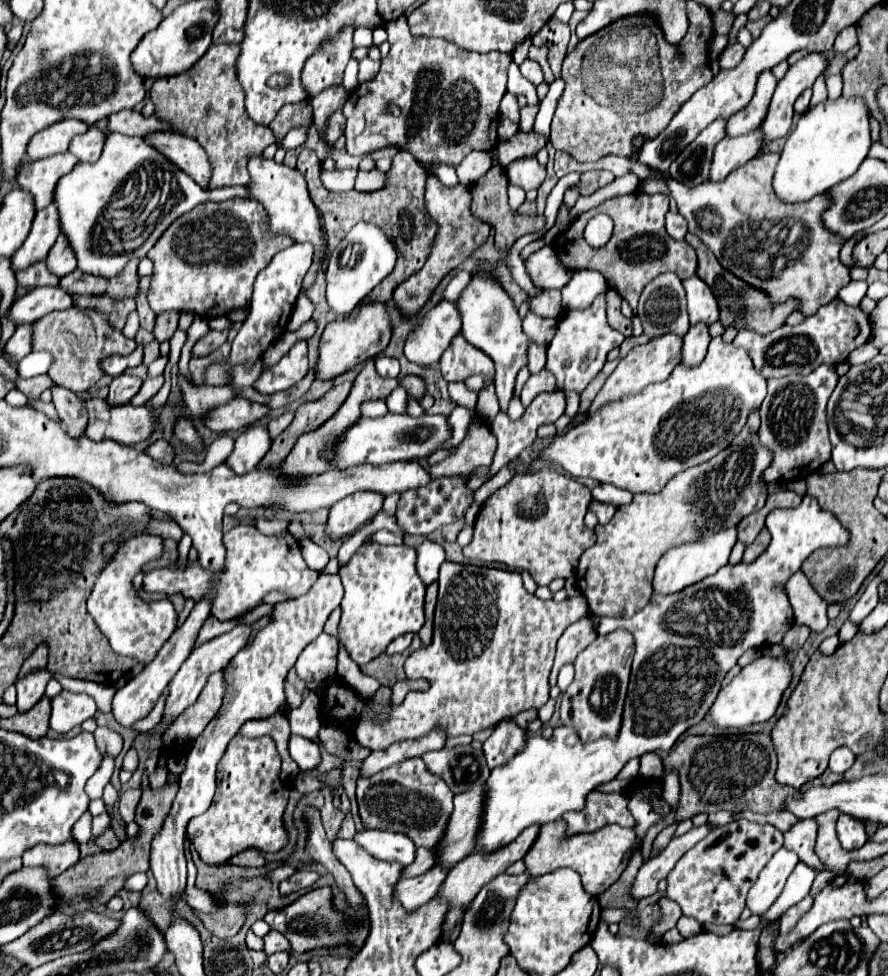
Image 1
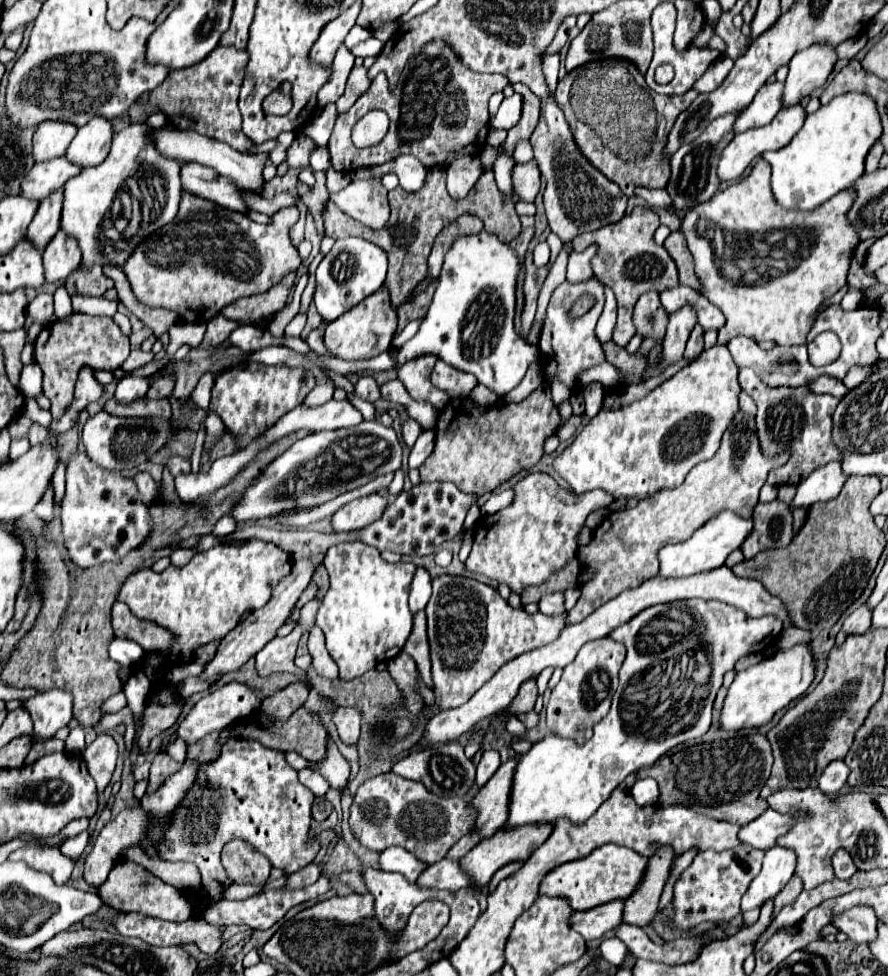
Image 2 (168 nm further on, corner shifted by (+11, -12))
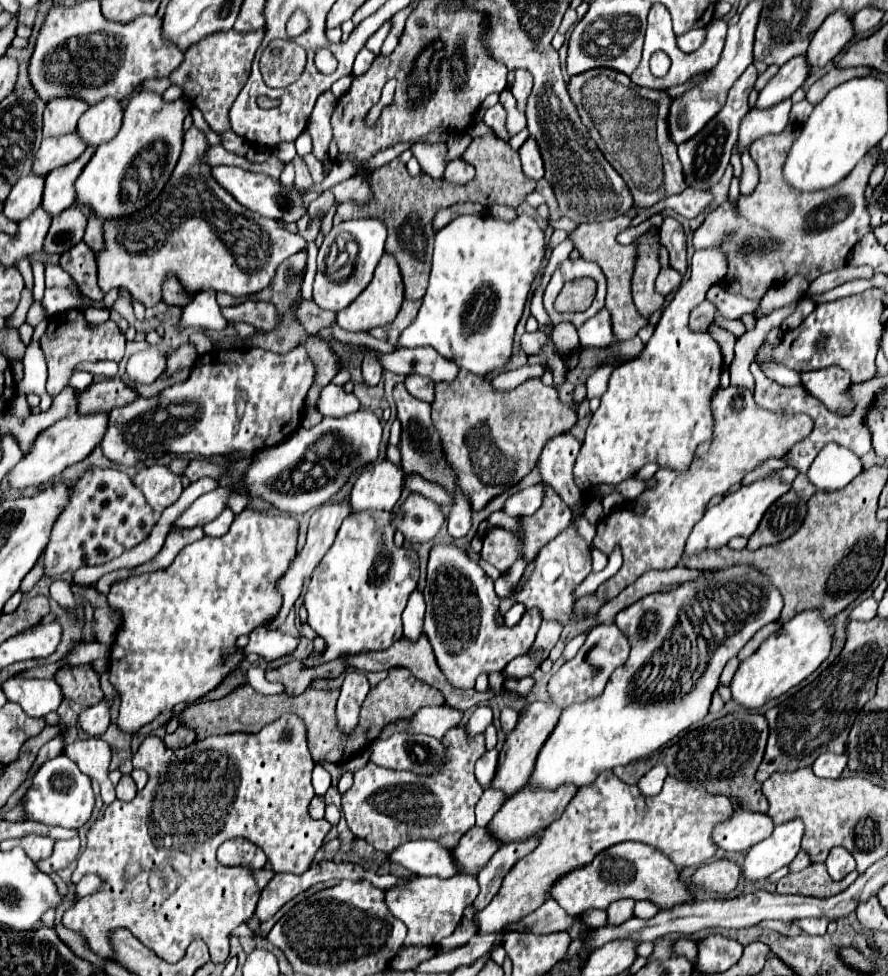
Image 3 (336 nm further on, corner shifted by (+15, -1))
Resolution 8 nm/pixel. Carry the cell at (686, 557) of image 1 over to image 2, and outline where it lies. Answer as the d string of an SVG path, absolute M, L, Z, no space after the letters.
M723 510L717 516L713 516L705 526L701 526L689 540L681 544L671 544L659 550L659 562L661 562L661 576L693 576L697 572L715 570L725 564L727 556L737 550L745 538L753 530L753 518L741 518L737 512Z

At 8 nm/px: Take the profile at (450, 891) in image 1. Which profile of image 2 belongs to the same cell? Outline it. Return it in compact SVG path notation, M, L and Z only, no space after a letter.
M533 822L533 826L519 826L519 830L509 830L509 834L501 834L501 830L497 830L493 838L483 838L467 856L463 856L461 866L475 882L475 886L483 886L505 864L515 860L527 860L541 846L541 842L549 838L549 834L553 832L553 826L555 826L553 822Z

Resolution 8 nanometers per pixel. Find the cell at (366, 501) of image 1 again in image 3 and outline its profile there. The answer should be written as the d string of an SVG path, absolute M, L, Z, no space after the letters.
M389 459L365 469L351 489L353 511L391 511L401 497L403 473Z

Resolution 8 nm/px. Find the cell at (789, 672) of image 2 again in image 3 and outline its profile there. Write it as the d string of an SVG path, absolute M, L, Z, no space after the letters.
M803 611L783 625L783 631L771 635L763 645L747 657L731 679L733 701L745 709L761 709L767 701L783 695L791 687L809 677L829 655L833 639L833 625L821 617L819 611Z

